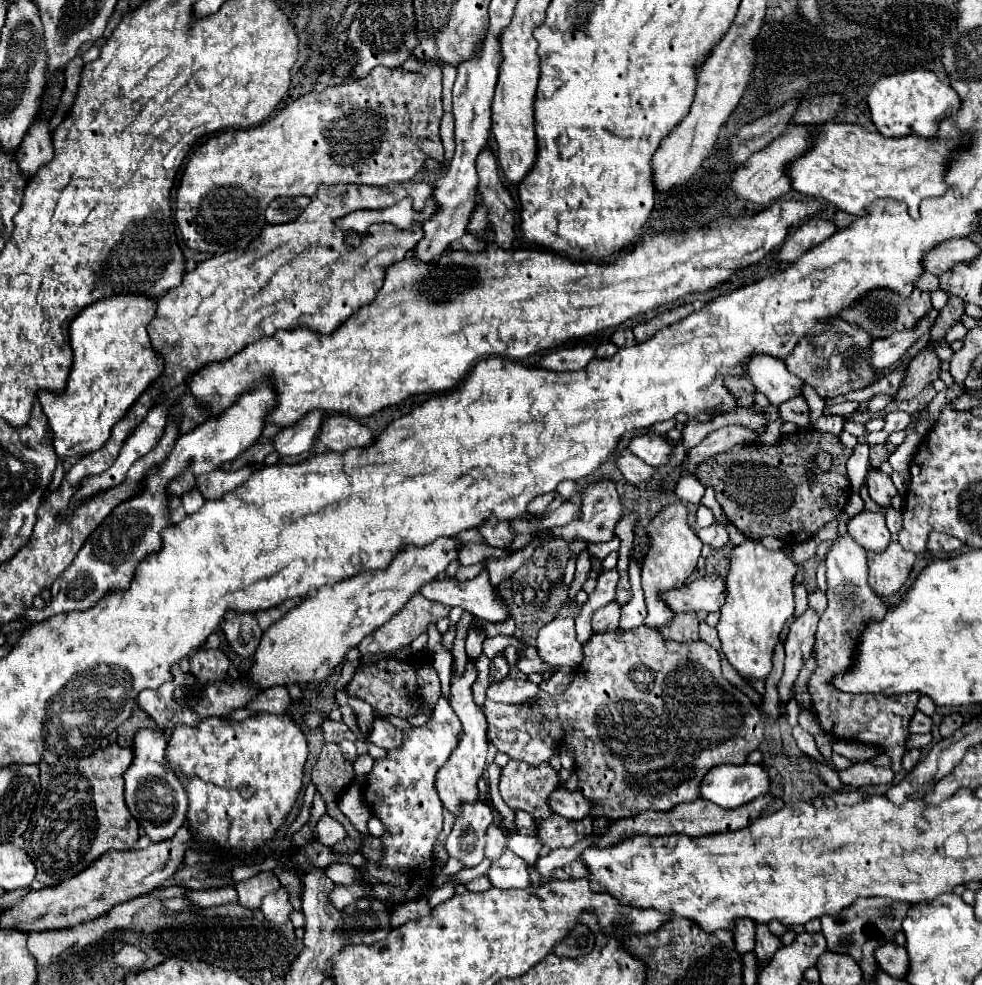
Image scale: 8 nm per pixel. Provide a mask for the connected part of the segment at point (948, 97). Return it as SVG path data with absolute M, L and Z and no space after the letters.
M911 70L905 74L879 78L869 92L867 104L871 110L873 124L887 138L901 138L909 134L933 138L939 130L939 122L957 114L957 110L961 108L957 92L951 86L943 84L929 70Z

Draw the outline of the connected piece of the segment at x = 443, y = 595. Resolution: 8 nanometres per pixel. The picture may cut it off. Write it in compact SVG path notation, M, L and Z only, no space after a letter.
M479 574L465 582L457 582L455 578L431 580L419 590L419 594L423 594L427 600L441 602L451 608L459 606L489 622L503 622L507 618L507 606L503 598L493 592L489 574Z

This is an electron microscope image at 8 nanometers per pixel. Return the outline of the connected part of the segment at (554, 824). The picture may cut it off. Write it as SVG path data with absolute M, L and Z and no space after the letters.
M553 814L545 820L539 822L537 826L537 836L545 846L551 850L555 848L569 848L575 842L583 840L585 834L593 832L593 818L583 818L583 820L569 820Z

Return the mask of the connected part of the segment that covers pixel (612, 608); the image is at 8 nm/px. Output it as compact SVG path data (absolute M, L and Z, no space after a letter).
M615 600L607 606L601 608L593 614L593 632L605 632L605 630L613 630L619 626L619 614L621 614L621 604L617 604Z

